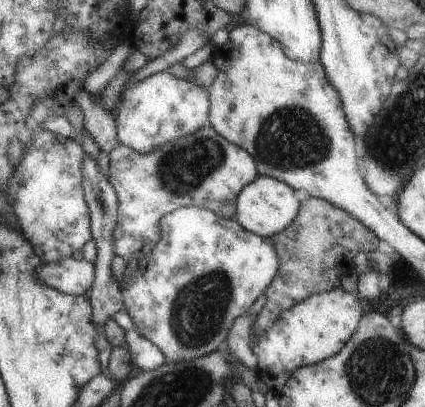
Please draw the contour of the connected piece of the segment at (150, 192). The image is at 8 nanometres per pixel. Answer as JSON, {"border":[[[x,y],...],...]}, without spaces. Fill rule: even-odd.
{"border":[[[204,125],[200,130],[195,131],[193,134],[185,135],[184,137],[178,138],[174,142],[165,143],[164,146],[157,147],[156,150],[151,151],[149,154],[139,154],[137,151],[131,150],[130,147],[121,144],[119,147],[115,147],[109,153],[109,182],[113,185],[115,192],[117,193],[117,224],[113,233],[114,251],[115,255],[123,256],[126,260],[130,257],[141,256],[141,251],[144,251],[144,247],[151,245],[154,247],[160,239],[161,219],[174,210],[184,206],[198,206],[206,208],[207,210],[213,211],[216,215],[223,218],[233,218],[235,214],[235,203],[238,194],[242,191],[245,185],[248,185],[251,181],[254,181],[259,176],[256,162],[254,158],[241,147],[235,146],[230,143],[227,139],[224,139],[212,126]]]}

